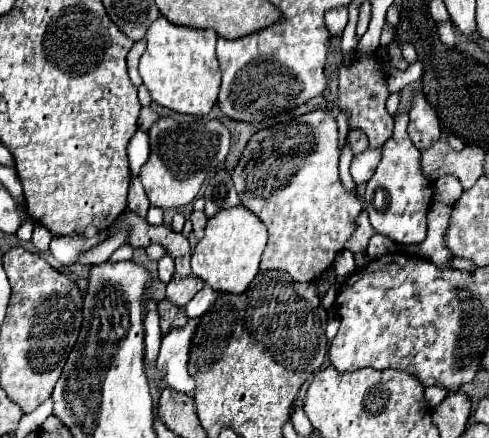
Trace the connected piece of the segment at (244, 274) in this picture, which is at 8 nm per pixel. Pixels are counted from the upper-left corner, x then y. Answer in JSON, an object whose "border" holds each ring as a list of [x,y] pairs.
{"border":[[[244,205],[226,209],[208,219],[206,235],[198,241],[192,255],[192,271],[206,285],[222,293],[240,295],[248,289],[252,279],[258,275],[262,251],[266,247],[266,227],[254,217]]]}

